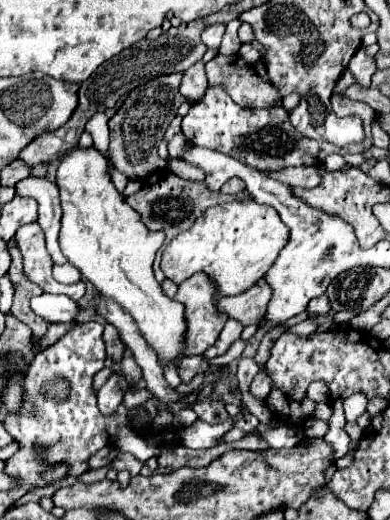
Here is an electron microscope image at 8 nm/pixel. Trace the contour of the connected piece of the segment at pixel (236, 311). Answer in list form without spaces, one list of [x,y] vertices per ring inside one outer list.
[[[260,278],[252,288],[244,290],[242,294],[218,298],[216,306],[220,312],[228,314],[230,318],[236,318],[244,326],[248,326],[248,324],[258,326],[264,320],[270,296],[272,296],[270,286],[266,284],[264,278]]]

